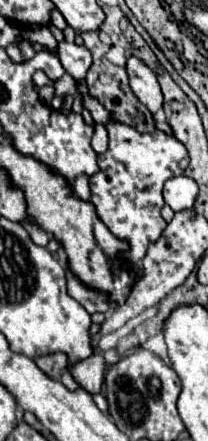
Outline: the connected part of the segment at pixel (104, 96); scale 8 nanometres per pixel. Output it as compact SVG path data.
M88 31L88 33L80 33L80 37L84 39L86 49L92 53L92 67L88 71L86 83L88 83L88 95L98 99L106 111L110 111L118 121L124 121L126 125L132 125L134 129L140 129L140 133L148 133L148 129L154 129L154 119L152 113L148 113L148 109L144 109L144 105L140 105L138 97L132 93L130 85L128 85L128 75L124 67L118 67L114 63L110 63L106 59L106 51L108 45L104 45L98 37L98 33Z

